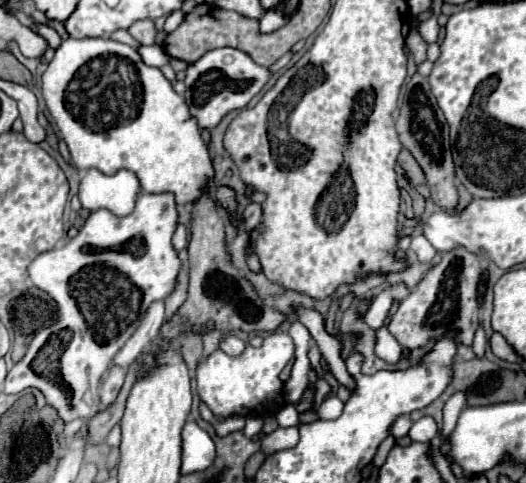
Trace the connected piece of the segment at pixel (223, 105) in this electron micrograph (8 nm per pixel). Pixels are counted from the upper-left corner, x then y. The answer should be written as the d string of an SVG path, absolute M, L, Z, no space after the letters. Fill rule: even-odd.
M220 47L204 53L198 61L190 63L186 69L186 103L190 107L190 113L198 119L200 127L216 127L220 119L232 111L242 109L248 105L248 101L260 93L260 89L270 79L270 71L258 63L252 61L252 57L240 49L234 47Z

